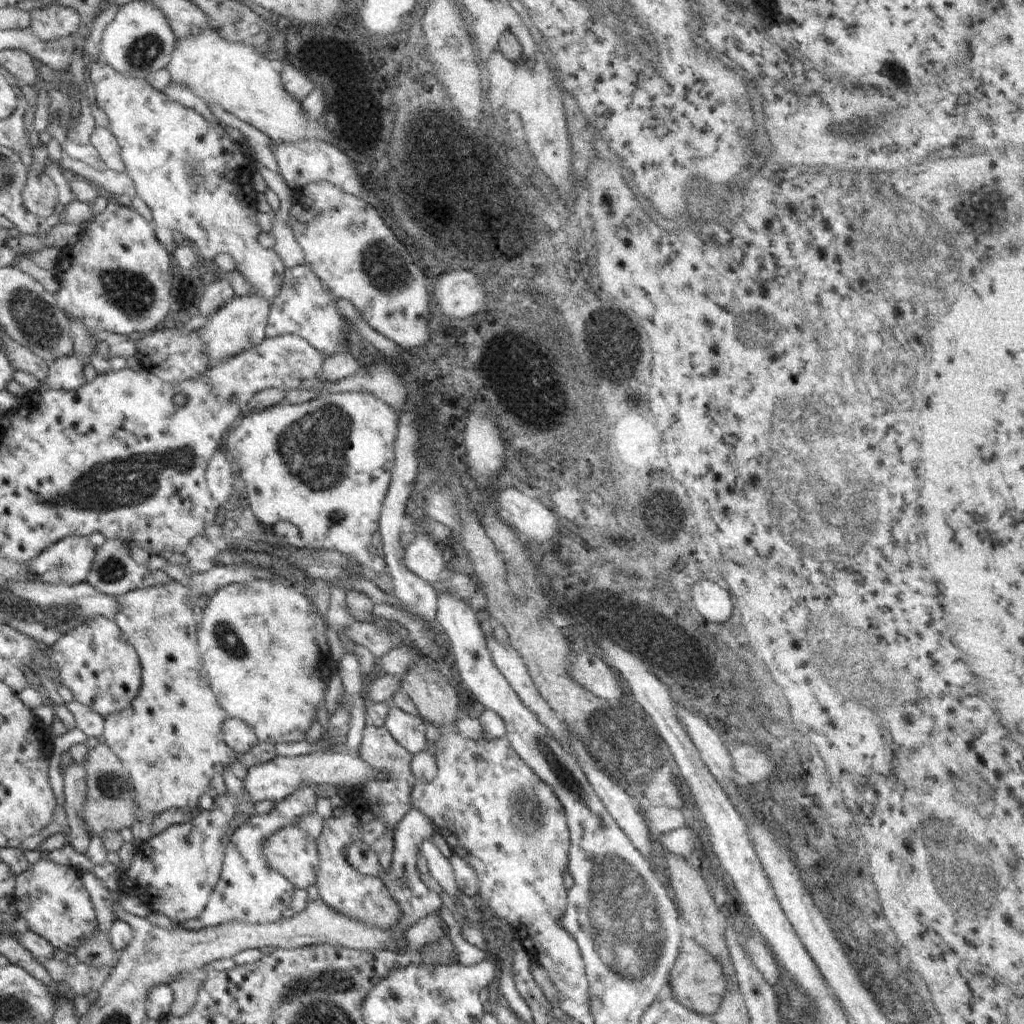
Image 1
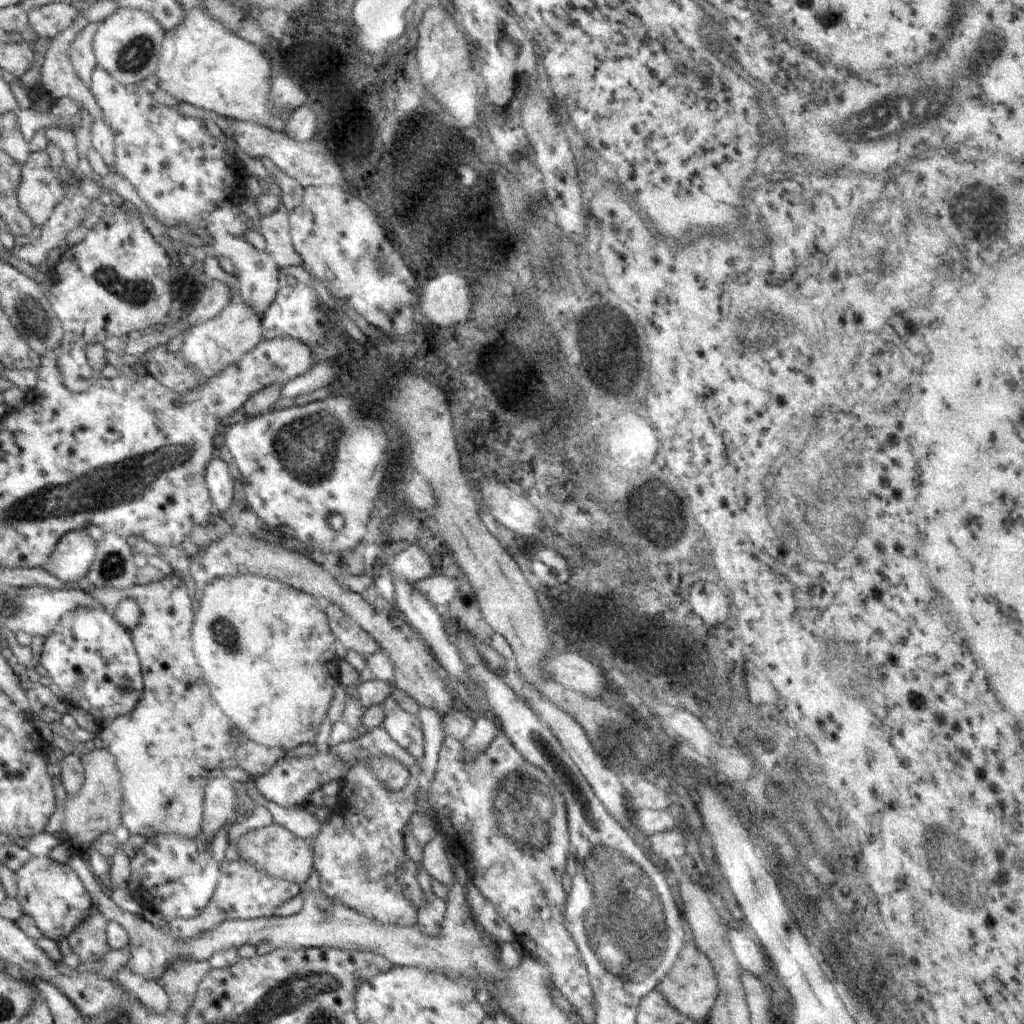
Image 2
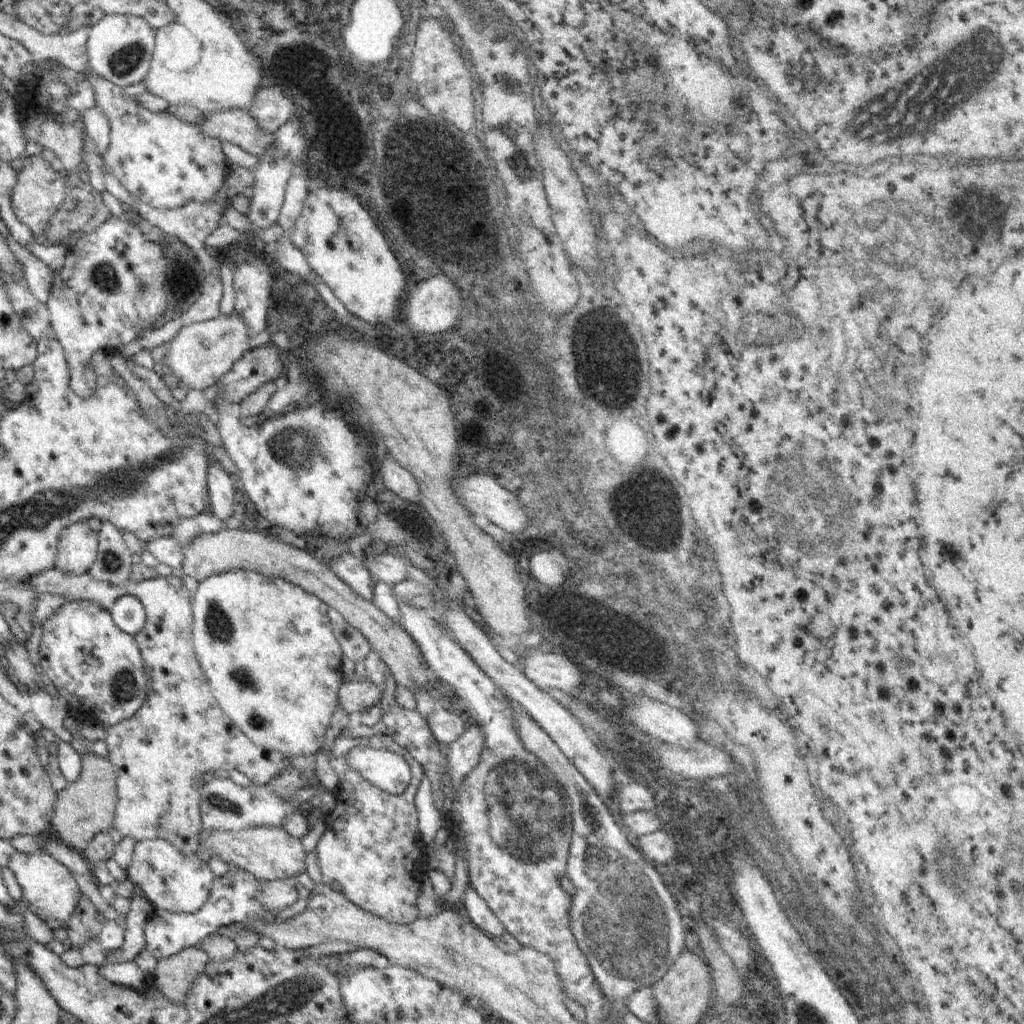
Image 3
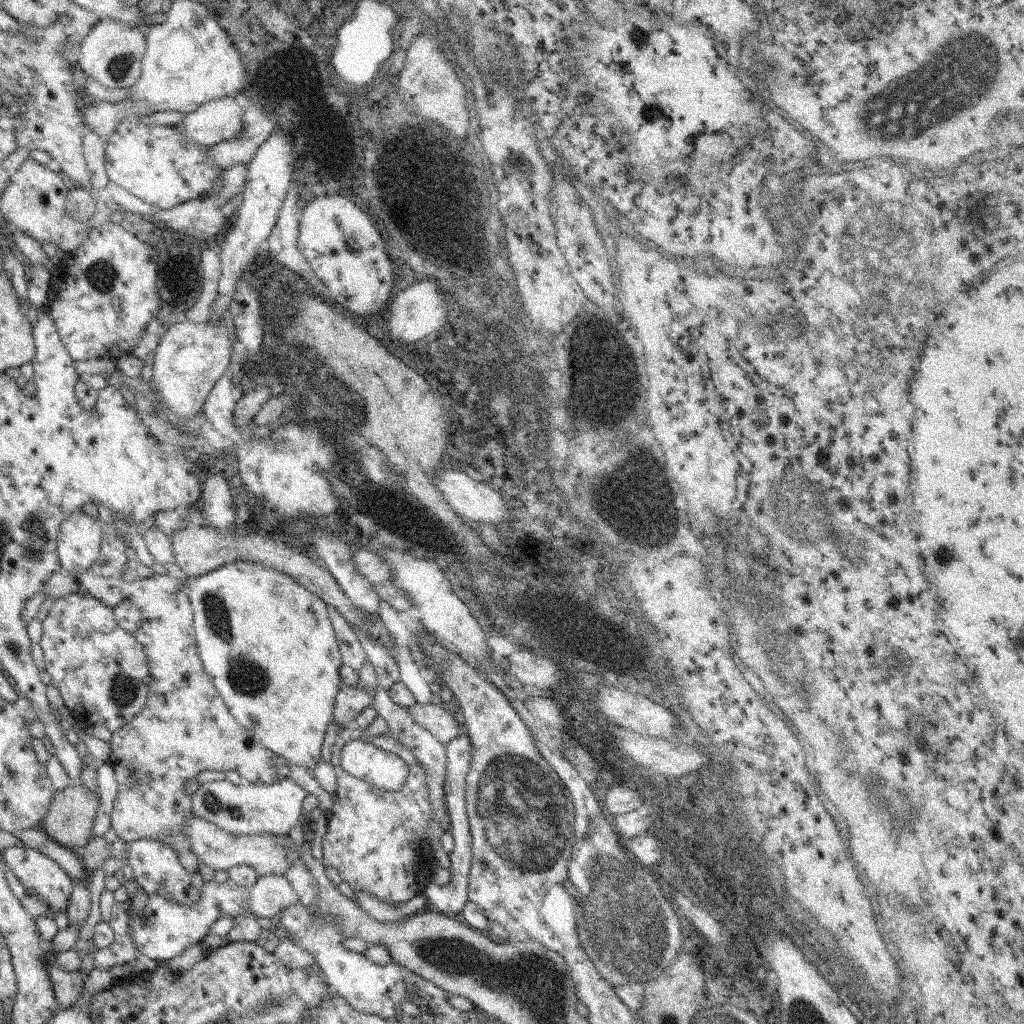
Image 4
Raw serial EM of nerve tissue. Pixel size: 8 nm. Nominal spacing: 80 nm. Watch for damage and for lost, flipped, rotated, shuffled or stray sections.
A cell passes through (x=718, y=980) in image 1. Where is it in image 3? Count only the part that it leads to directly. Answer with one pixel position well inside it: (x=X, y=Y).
(x=685, y=993)

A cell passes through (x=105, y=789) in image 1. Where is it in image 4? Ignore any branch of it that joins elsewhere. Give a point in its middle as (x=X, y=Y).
(x=70, y=820)

